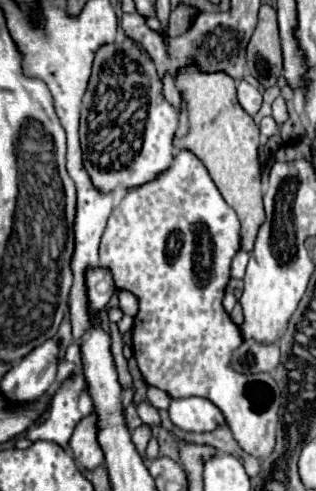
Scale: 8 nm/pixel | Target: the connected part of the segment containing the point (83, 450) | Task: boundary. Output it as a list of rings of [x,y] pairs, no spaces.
[[[91,410],[87,416],[81,418],[79,426],[75,428],[75,434],[71,436],[71,452],[73,458],[83,466],[83,468],[95,468],[99,464],[103,464],[103,448],[97,442],[97,434],[99,434],[99,416],[95,414],[95,410]]]

